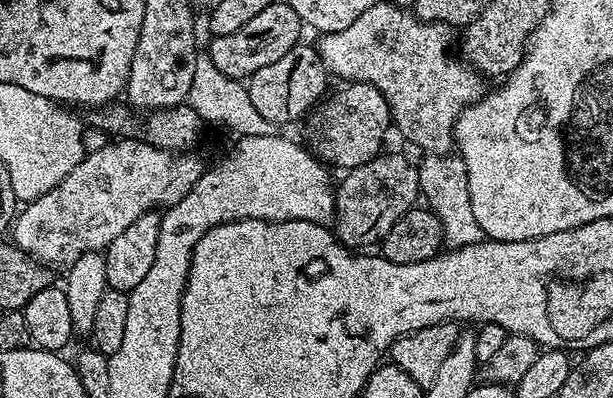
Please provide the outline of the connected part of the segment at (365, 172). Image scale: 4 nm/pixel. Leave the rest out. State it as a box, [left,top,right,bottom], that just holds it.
[333,151,420,250]

